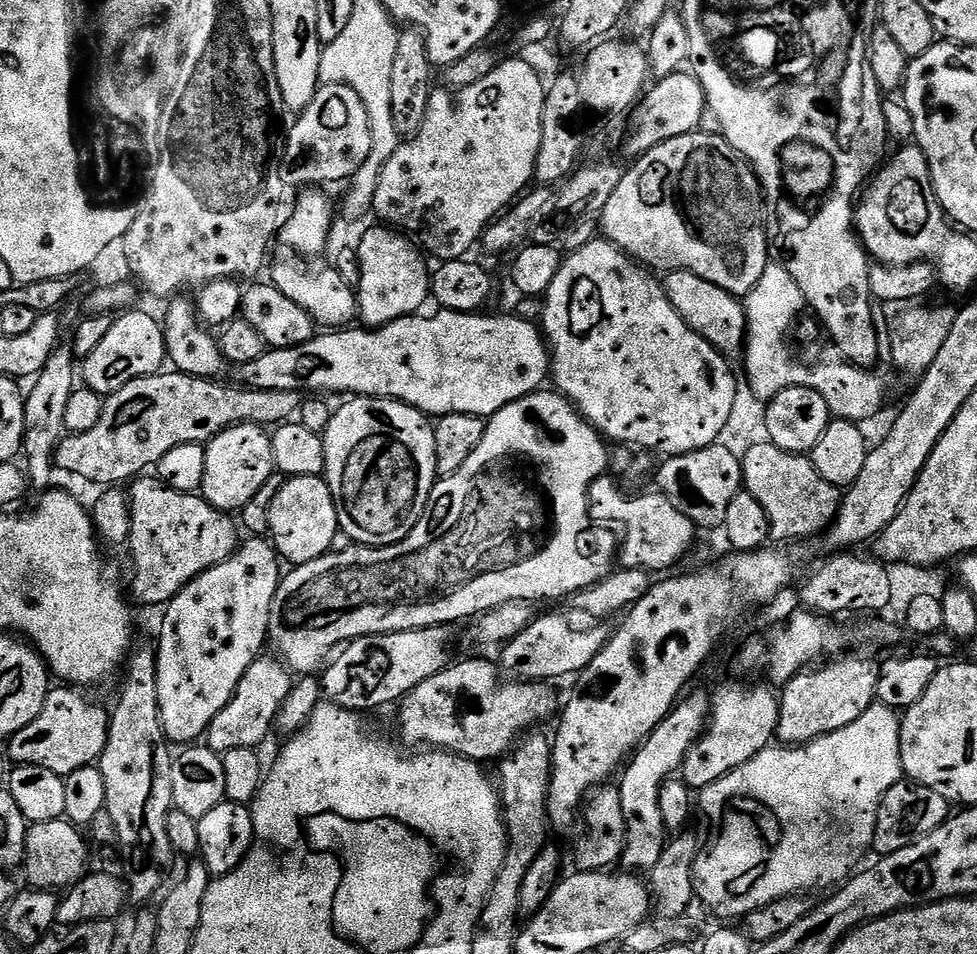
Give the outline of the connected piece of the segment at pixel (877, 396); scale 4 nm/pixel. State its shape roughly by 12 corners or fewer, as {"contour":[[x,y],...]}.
{"contour":[[779,262],[743,297],[748,384],[761,402],[812,388],[833,417],[884,408],[876,372],[833,358],[807,368],[788,335],[805,311]]}

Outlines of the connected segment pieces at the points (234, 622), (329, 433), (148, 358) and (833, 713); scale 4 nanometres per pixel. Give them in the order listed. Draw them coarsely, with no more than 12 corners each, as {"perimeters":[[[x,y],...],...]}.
{"perimeters":[[[248,540],[163,609],[158,710],[188,746],[265,651],[282,561]],[[358,396],[322,433],[340,532],[385,548],[432,499],[433,421]],[[128,310],[82,360],[82,380],[109,397],[159,373],[159,319]],[[844,654],[783,685],[781,745],[842,730],[876,700],[877,662]]]}

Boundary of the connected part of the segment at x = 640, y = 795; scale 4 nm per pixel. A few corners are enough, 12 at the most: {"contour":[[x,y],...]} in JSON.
{"contour":[[687,696],[632,753],[618,786],[622,864],[647,873],[666,843],[664,781],[708,727]]}

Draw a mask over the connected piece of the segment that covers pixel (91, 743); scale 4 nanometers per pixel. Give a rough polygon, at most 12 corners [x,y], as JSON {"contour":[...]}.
{"contour":[[51,689],[6,742],[13,765],[68,777],[95,765],[109,709]]}

